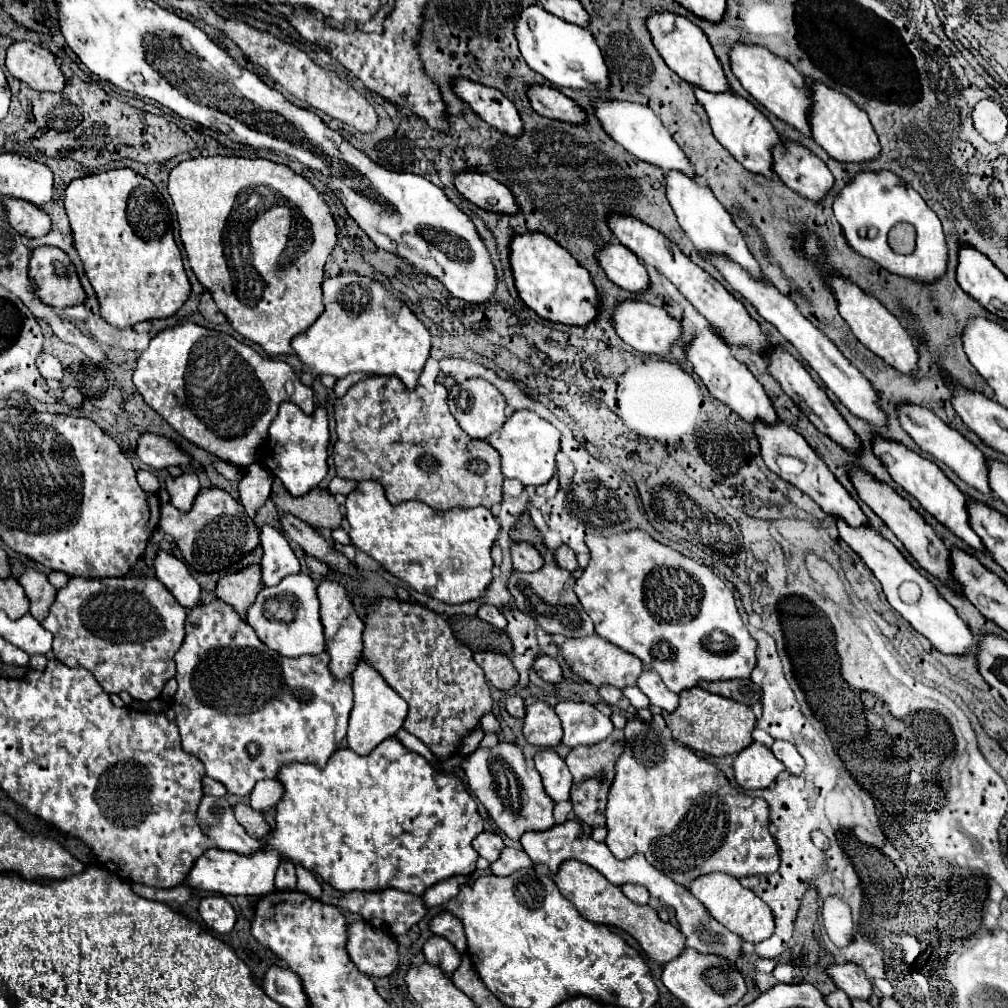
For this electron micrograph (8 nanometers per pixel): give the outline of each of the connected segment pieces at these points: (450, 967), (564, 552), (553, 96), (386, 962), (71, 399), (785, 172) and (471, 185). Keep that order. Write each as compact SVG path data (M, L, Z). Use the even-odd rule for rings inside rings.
M432 936L424 944L424 956L426 956L428 964L442 968L442 972L446 976L452 976L452 972L462 962L462 954L456 950L456 946L450 944L448 940L442 940L442 936Z
M560 546L556 550L556 562L560 568L568 570L568 572L574 572L578 568L578 560L576 560L576 554L568 548L568 546Z
M548 86L530 88L530 102L534 104L534 110L546 118L554 118L578 126L588 122L586 110L556 88L548 88Z
M364 920L348 924L346 948L356 968L368 976L388 976L398 964L396 940Z
M66 388L66 390L64 390L64 402L66 402L72 410L78 410L78 408L82 408L84 398L82 398L82 394L80 394L76 388Z
M784 140L774 150L774 172L802 198L820 204L830 196L834 176L826 164L806 148Z
M466 172L466 174L458 174L454 184L466 200L480 206L482 210L508 214L508 216L520 212L520 204L516 202L514 194L504 184L500 184L490 176Z

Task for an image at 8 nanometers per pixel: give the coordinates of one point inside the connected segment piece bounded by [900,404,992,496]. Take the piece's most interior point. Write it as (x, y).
(949, 446)

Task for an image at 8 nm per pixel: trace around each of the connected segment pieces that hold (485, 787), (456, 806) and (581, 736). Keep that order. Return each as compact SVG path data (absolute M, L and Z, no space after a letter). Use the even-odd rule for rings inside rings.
M500 742L492 750L478 748L462 764L468 776L468 788L484 804L496 826L512 840L518 840L528 830L548 830L554 826L552 808L554 802L546 796L538 770L528 768L520 746L510 742Z
M388 738L368 756L358 756L350 748L342 748L332 754L324 768L300 762L286 766L280 772L286 792L284 800L276 806L276 828L264 838L266 848L248 858L210 848L194 862L194 868L184 878L184 884L192 890L208 890L224 896L266 896L274 892L274 874L282 858L288 858L294 864L300 862L340 892L396 888L402 892L424 894L426 888L442 880L452 876L468 876L476 870L478 860L472 840L484 830L484 822L478 814L474 798L456 770L464 760L466 756L458 754L442 760L440 768L434 768L418 752L408 750L396 738ZM384 786L392 786L394 794L386 792Z
M566 700L566 702L558 702L554 710L564 728L562 742L570 748L582 744L596 744L608 738L610 732L614 730L610 718L604 716L594 704Z

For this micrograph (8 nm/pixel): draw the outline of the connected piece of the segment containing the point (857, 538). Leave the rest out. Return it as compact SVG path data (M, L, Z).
M836 520L836 524L838 524L840 538L864 560L864 564L874 572L874 576L882 584L890 606L904 620L908 620L916 632L926 636L932 642L932 646L942 654L968 656L972 652L974 636L972 636L970 628L966 626L966 622L938 594L934 584L926 576L922 576L914 566L908 564L908 560L894 548L892 542L882 538L872 526L870 526L870 532L866 532L866 528L850 528L848 524L842 524L840 520Z

